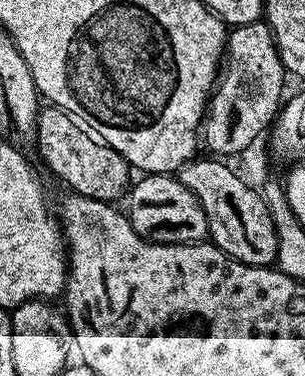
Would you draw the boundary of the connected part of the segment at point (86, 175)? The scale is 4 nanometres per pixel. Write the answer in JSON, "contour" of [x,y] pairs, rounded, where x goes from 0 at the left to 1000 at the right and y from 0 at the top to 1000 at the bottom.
{"contour":[[[157,279],[131,290],[128,316],[115,324],[111,375],[128,378],[128,410],[144,436],[220,492],[223,508],[315,527],[325,537],[374,540],[377,524],[403,503],[407,513],[433,481],[433,444],[367,388],[344,383],[344,362],[266,319],[266,309],[223,303],[187,282]]]}

